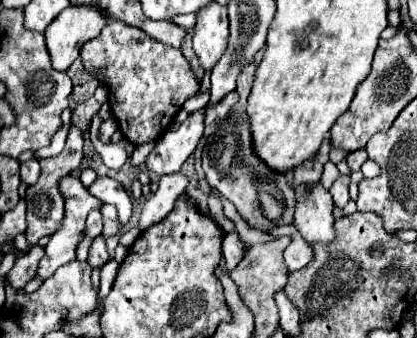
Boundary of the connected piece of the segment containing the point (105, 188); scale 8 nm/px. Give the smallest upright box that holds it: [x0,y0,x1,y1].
[89,177,133,225]

